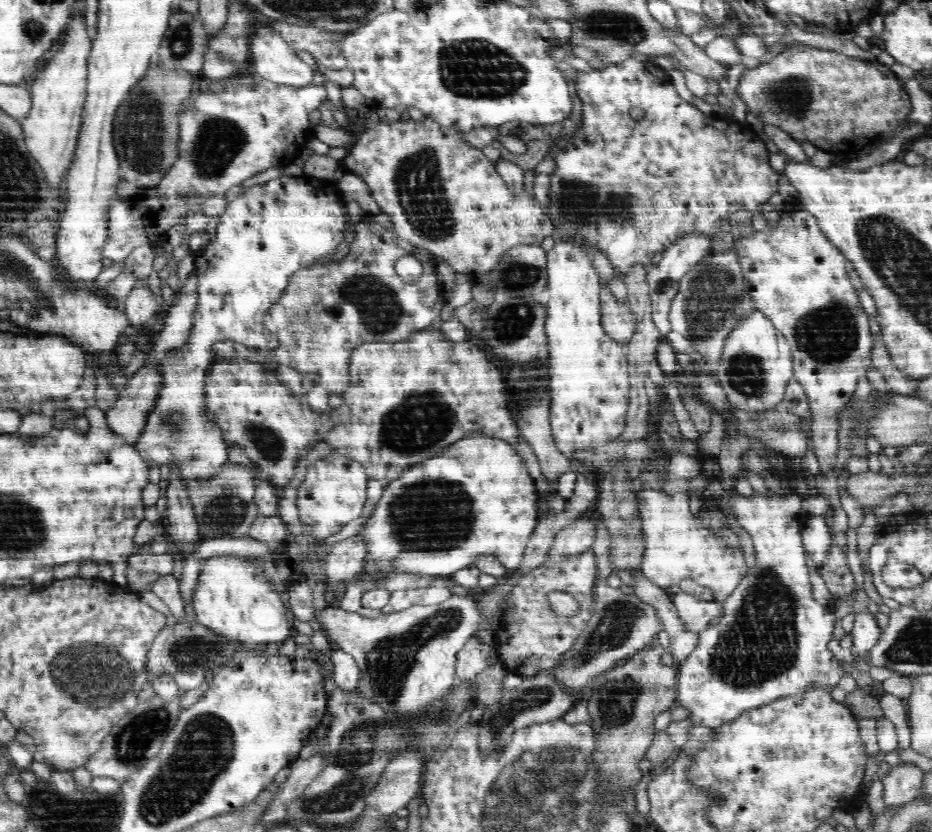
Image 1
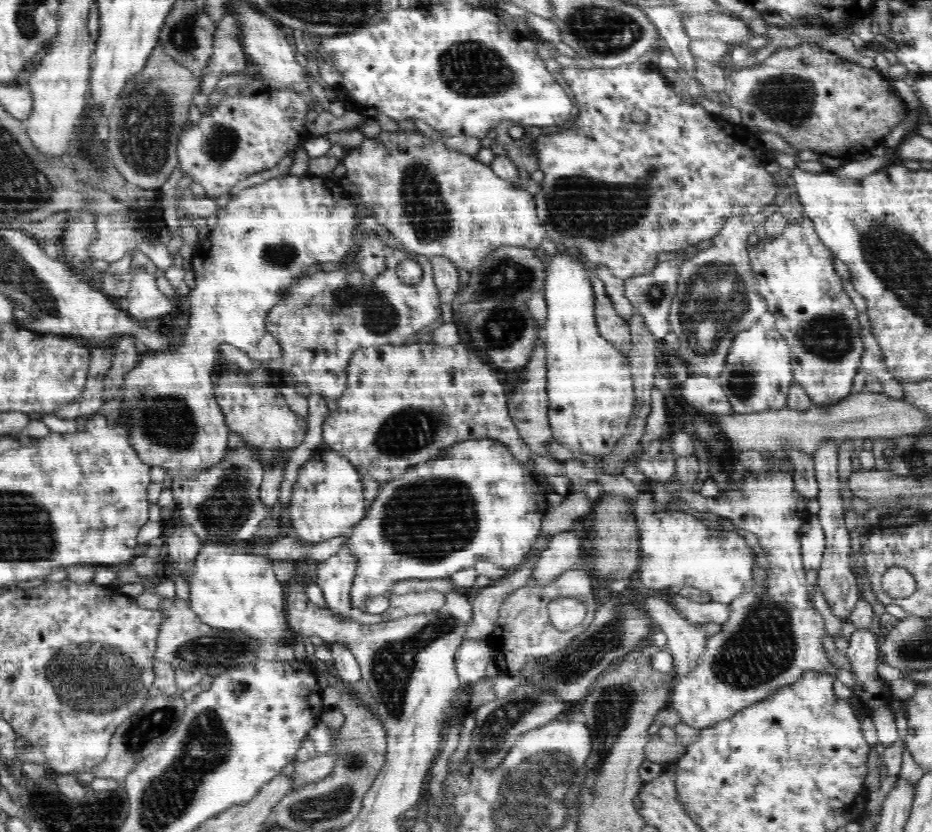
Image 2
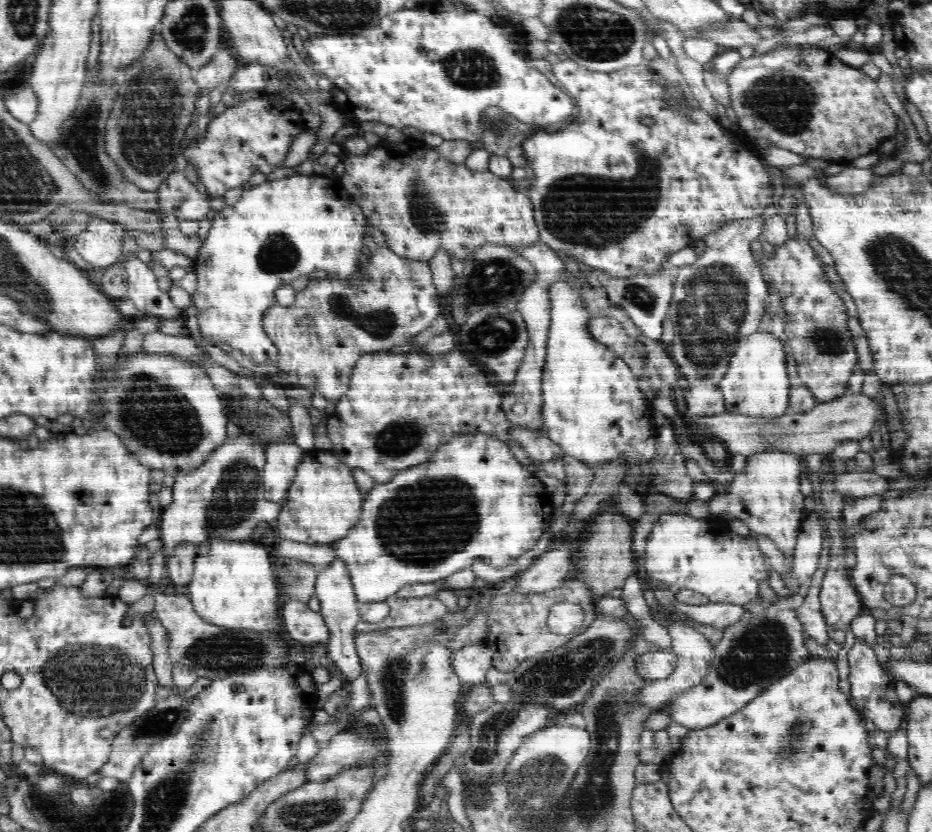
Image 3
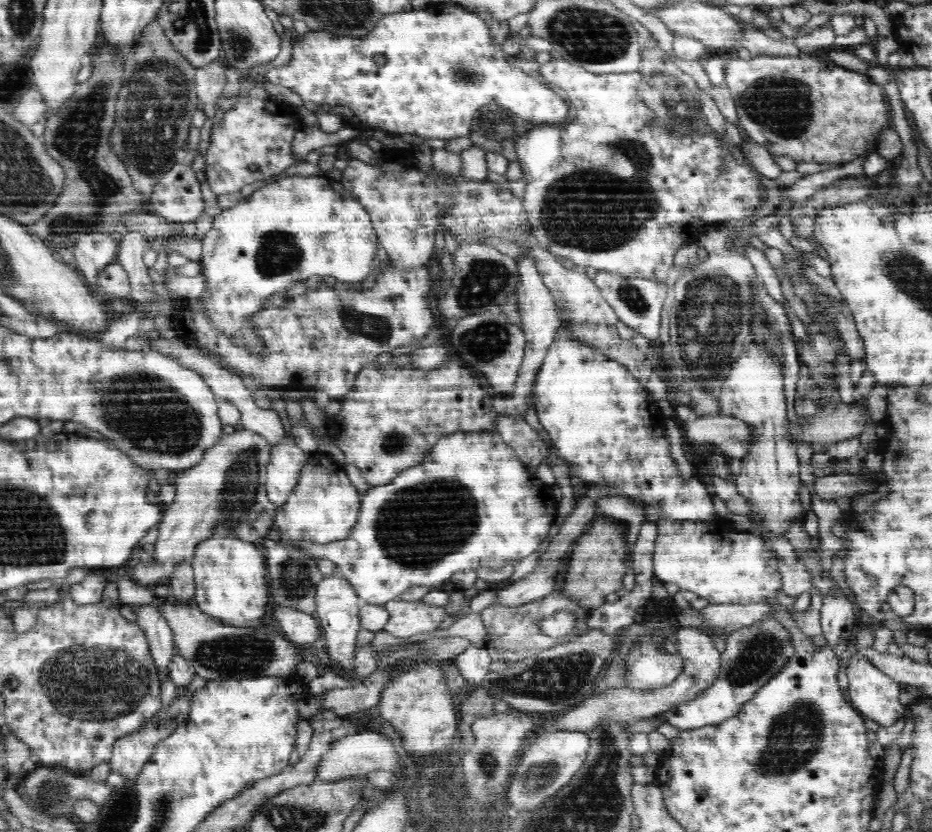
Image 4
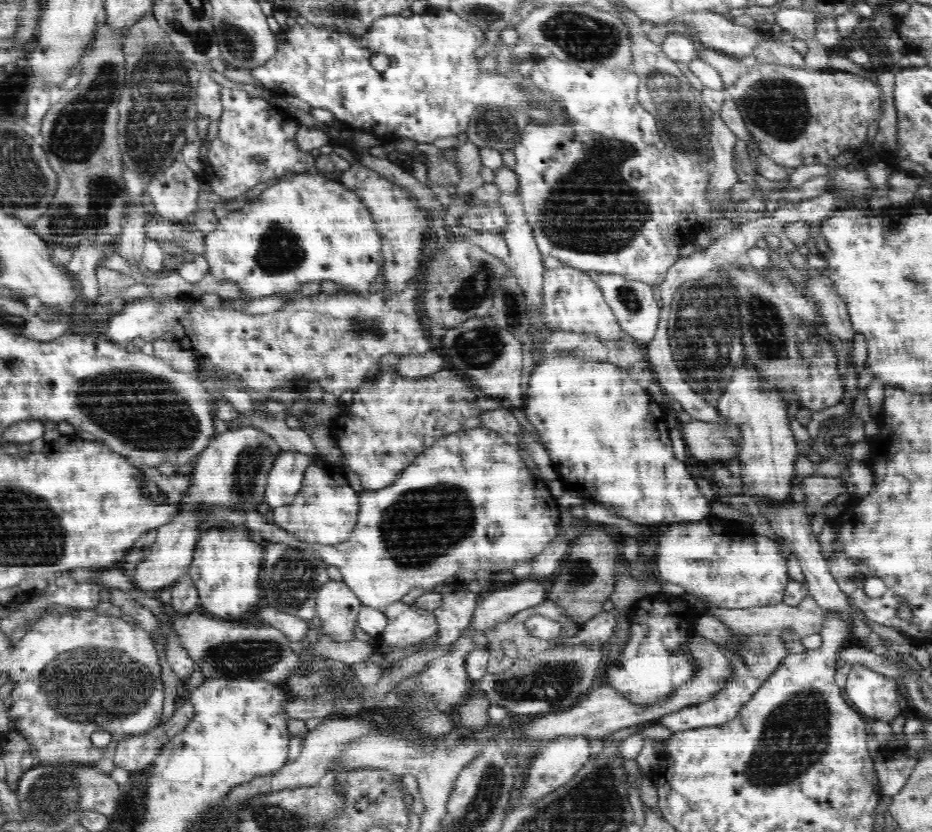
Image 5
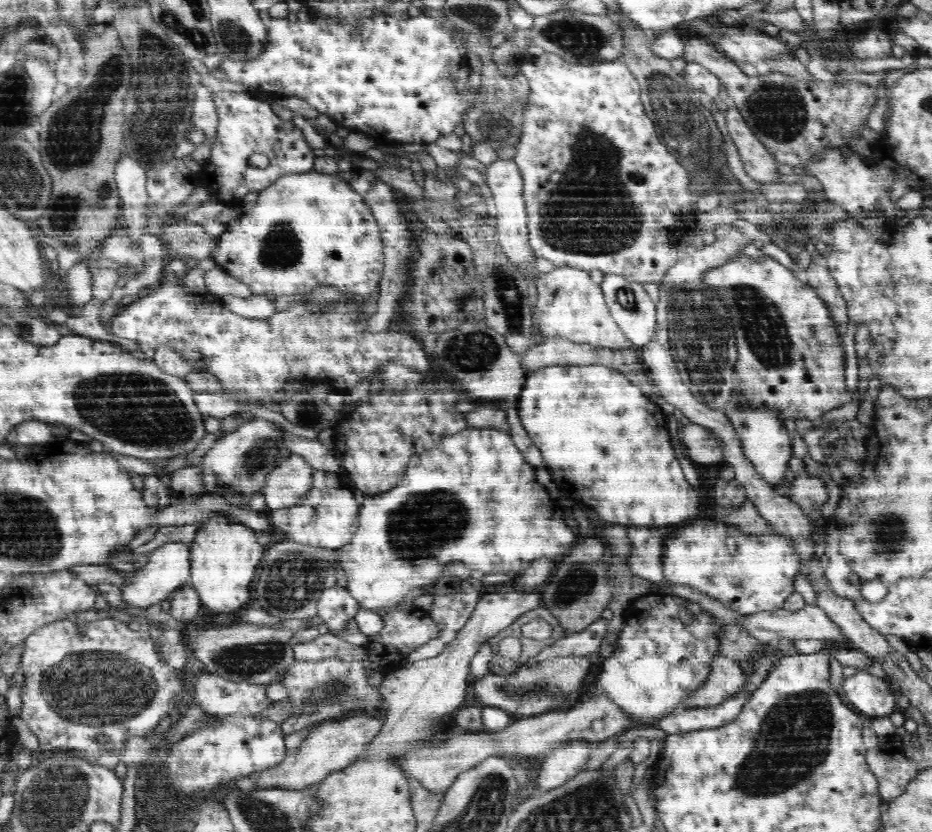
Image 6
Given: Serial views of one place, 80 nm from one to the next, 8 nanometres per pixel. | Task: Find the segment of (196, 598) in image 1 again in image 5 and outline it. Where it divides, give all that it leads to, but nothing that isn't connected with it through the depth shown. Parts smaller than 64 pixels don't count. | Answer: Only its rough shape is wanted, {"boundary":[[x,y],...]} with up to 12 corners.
{"boundary":[[199,534],[189,577],[218,618],[256,610],[264,544]]}

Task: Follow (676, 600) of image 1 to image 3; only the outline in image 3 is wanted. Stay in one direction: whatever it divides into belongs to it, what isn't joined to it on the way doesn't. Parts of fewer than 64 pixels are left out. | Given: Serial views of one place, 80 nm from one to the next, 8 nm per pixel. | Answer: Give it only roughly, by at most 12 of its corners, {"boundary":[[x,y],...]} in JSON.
{"boundary":[[677,603],[686,617],[726,631],[742,617],[742,605]]}

